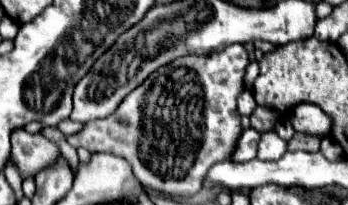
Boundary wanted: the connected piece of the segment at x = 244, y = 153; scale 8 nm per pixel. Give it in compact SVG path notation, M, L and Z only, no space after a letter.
M248 127L248 129L242 133L242 137L240 137L240 141L238 141L238 145L236 145L236 151L232 153L230 161L242 163L242 161L254 159L254 157L256 157L256 151L258 151L260 137L262 137L260 131L256 131L254 127Z

